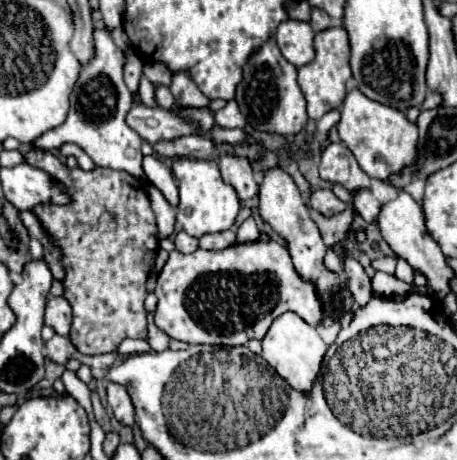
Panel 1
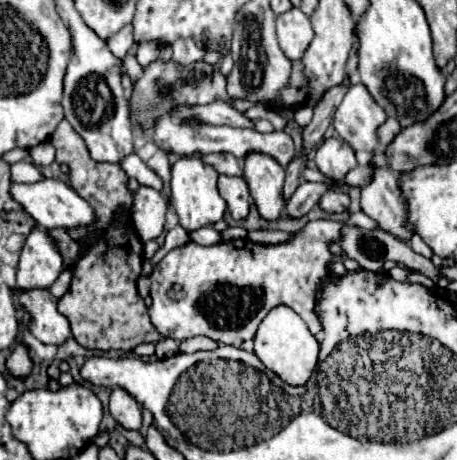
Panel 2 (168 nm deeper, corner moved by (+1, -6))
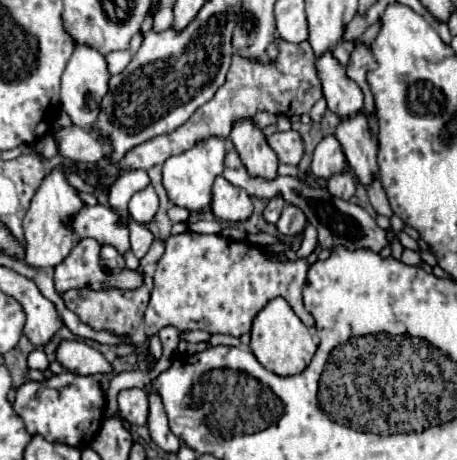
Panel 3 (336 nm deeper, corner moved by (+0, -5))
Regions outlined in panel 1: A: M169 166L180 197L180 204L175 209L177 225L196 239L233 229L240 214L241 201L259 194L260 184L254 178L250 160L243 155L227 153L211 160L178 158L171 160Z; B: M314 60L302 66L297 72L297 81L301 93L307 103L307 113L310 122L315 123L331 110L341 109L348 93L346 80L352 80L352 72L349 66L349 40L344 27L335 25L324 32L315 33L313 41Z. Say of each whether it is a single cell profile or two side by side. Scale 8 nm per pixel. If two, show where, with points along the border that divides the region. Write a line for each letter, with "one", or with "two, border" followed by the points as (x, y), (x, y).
A: two, border (216, 159), (221, 178), (233, 188), (241, 200)
B: one

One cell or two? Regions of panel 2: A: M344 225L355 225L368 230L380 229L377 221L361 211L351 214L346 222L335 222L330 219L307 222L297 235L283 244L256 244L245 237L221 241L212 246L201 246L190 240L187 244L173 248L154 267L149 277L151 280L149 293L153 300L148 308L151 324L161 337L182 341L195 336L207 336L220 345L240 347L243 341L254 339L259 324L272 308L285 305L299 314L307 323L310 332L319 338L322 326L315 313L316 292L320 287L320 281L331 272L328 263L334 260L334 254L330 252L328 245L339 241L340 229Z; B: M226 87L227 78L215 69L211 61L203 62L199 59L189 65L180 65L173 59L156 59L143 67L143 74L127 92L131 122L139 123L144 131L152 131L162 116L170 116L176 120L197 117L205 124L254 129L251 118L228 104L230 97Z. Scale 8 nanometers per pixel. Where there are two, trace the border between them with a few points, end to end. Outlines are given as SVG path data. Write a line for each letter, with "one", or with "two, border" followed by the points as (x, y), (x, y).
A: one
B: two, border (226, 101), (215, 100), (197, 106), (181, 106), (173, 116)

